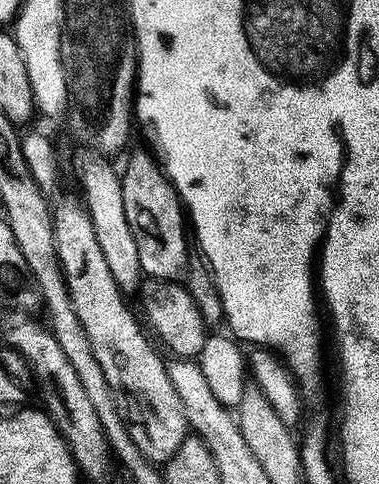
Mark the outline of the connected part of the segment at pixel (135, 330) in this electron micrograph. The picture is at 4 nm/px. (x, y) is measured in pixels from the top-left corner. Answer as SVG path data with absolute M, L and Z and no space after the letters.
M80 203L77 204L61 204L58 207L56 205L53 213L57 257L61 260L65 285L69 287L75 314L79 314L79 322L83 326L83 330L87 332L87 338L91 340L91 350L95 354L95 358L99 358L99 366L103 366L103 374L107 374L107 382L115 394L121 417L125 419L125 425L131 438L135 438L135 446L139 446L139 450L143 450L143 454L152 464L164 466L169 463L171 458L175 458L179 446L183 446L183 442L191 434L187 414L183 410L183 402L179 402L179 394L169 377L169 364L167 360L164 360L166 357L155 347L154 341L147 335L142 321L138 317L137 321L133 317L132 310L125 305L126 297L111 274L111 266L107 266L107 258L103 258L99 238L95 238L93 219Z

